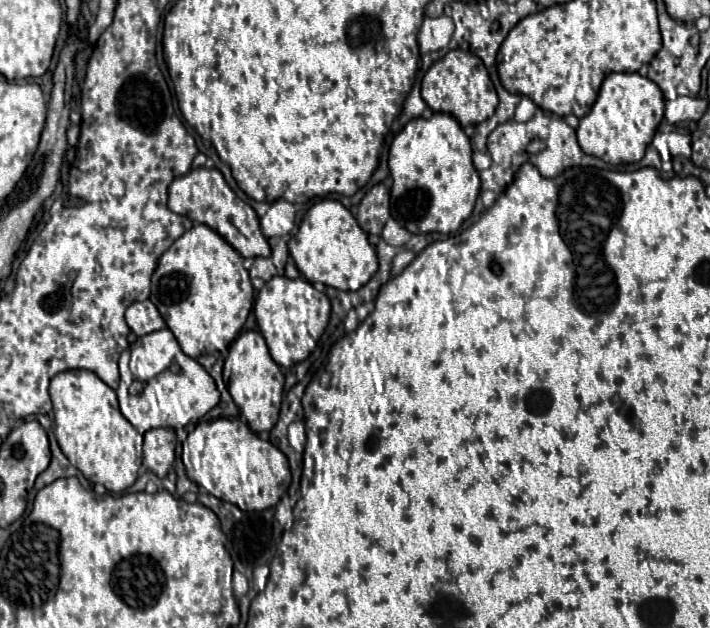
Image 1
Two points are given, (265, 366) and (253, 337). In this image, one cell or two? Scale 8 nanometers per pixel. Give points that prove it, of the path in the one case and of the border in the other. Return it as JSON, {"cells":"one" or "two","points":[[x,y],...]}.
{"cells":"one","points":[[250,349]]}

